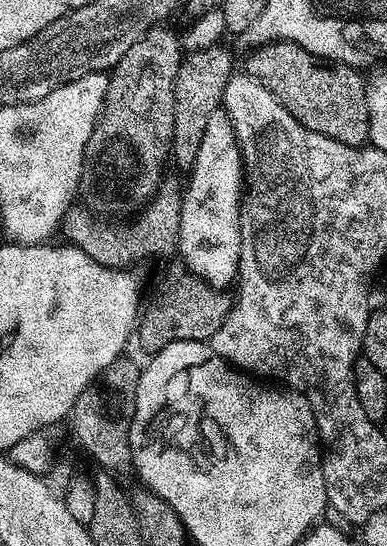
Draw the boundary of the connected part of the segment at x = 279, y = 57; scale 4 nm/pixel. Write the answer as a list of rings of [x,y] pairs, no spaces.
[[[283,41],[265,43],[249,55],[252,56],[248,59],[247,74],[253,75],[262,85],[266,85],[266,89],[274,92],[280,104],[303,127],[351,147],[368,143],[366,83],[363,78],[360,80],[356,67],[320,59],[297,43]]]

